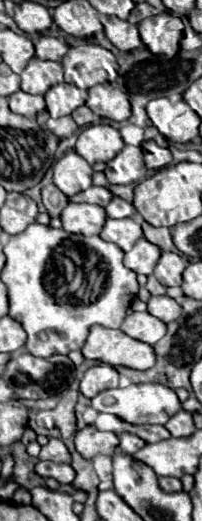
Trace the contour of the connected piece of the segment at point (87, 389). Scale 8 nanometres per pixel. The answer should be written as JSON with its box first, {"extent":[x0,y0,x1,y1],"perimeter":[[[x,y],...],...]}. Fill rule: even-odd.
{"extent":[81,363,119,399],"perimeter":[[[105,363],[93,365],[85,371],[81,379],[81,393],[91,399],[105,389],[115,389],[117,383],[119,383],[119,373],[115,371],[115,367],[105,365]]]}

